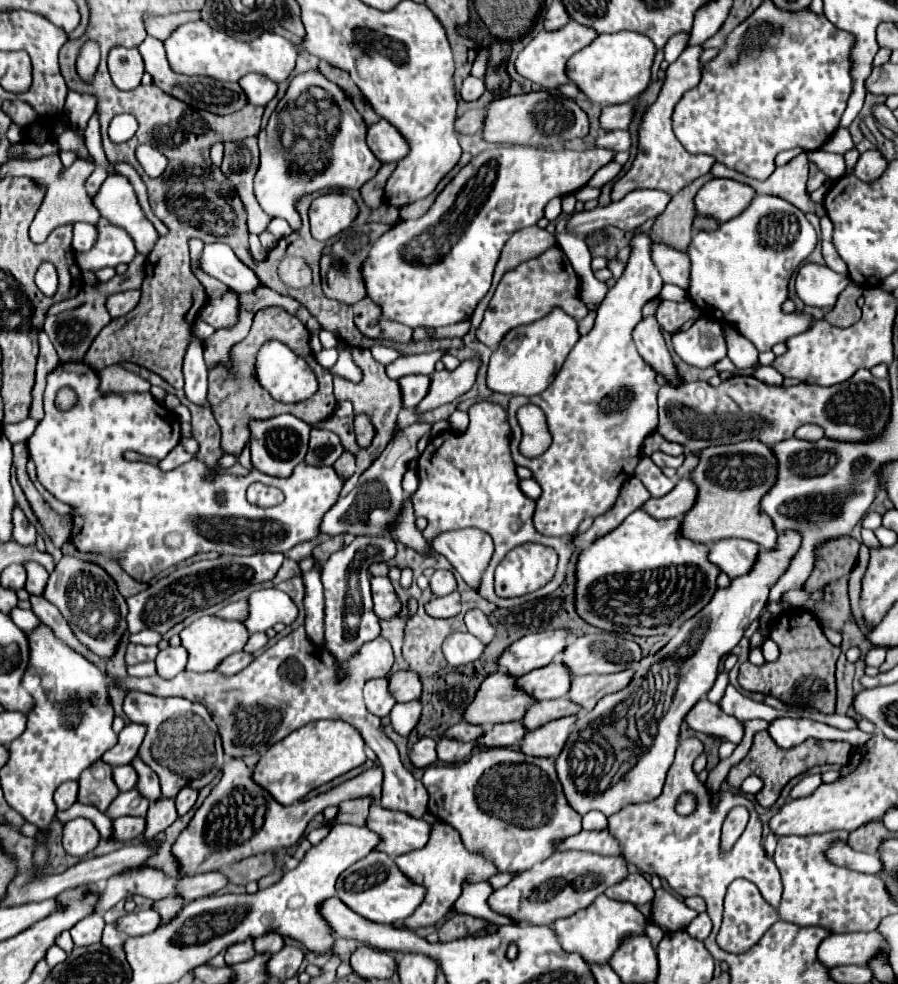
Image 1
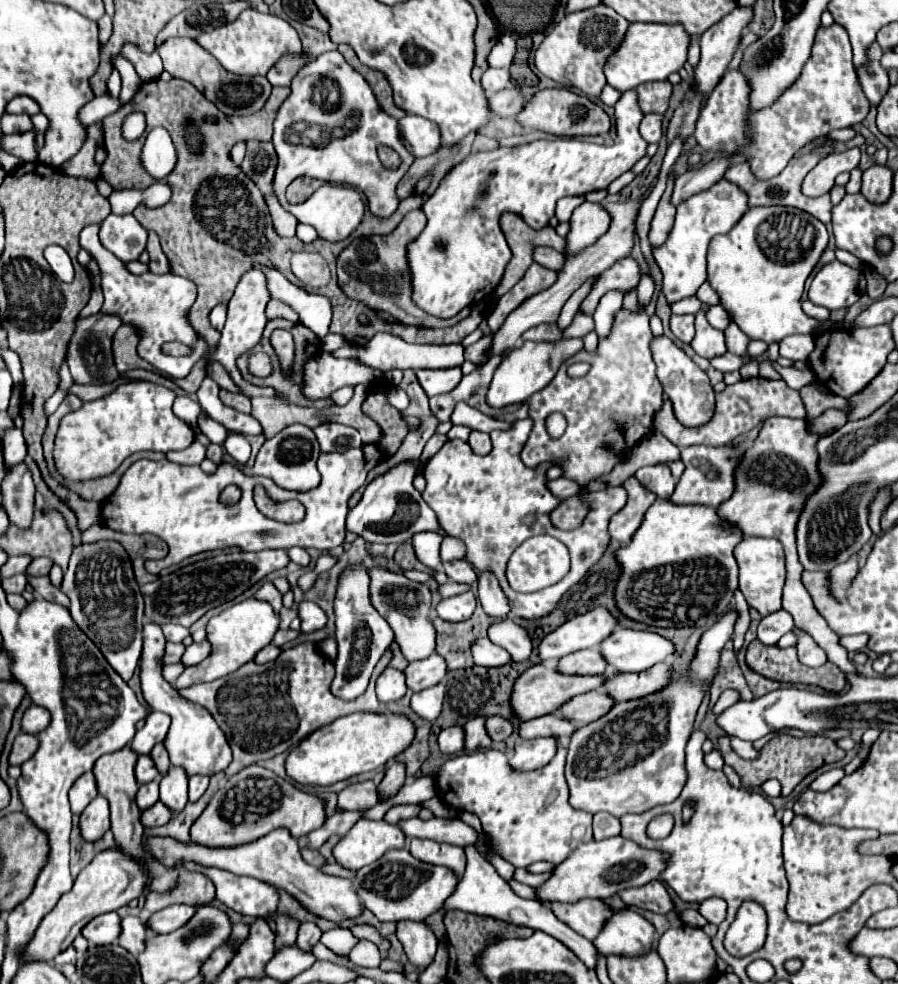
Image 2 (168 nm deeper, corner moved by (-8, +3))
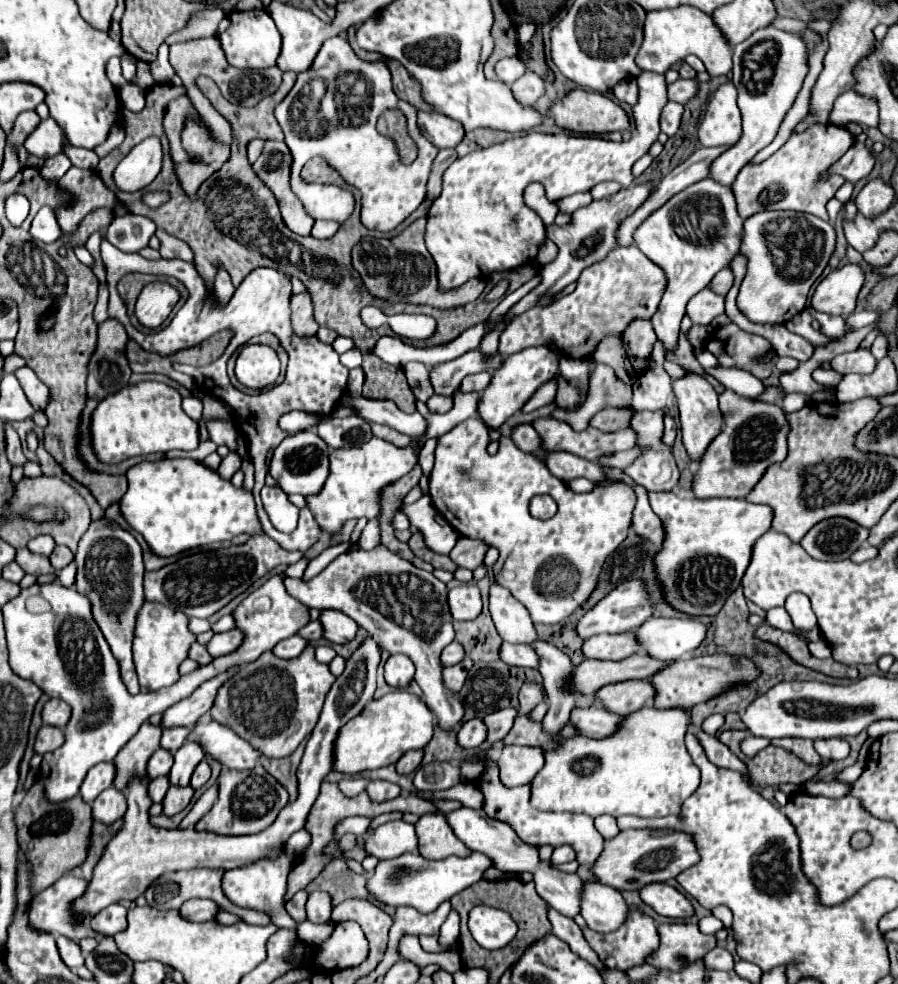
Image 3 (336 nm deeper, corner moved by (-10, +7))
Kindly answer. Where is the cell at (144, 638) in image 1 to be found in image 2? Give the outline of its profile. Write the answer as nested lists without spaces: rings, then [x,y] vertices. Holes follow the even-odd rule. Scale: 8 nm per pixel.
[[[164,625],[162,627],[162,633],[166,637],[166,641],[182,641],[184,637],[188,637],[188,629],[186,627],[180,627],[180,625]]]

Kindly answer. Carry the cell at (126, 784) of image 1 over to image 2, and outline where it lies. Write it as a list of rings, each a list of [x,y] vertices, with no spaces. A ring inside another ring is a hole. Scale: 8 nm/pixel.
[[[140,755],[138,761],[136,761],[136,779],[138,779],[138,783],[148,783],[156,777],[158,777],[158,771],[154,769],[154,763],[152,763],[150,755]]]

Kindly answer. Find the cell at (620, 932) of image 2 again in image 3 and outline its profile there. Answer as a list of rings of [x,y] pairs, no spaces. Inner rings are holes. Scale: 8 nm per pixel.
[[[584,881],[580,895],[580,915],[590,929],[608,933],[608,927],[620,927],[626,917],[626,901],[614,889],[600,881]]]

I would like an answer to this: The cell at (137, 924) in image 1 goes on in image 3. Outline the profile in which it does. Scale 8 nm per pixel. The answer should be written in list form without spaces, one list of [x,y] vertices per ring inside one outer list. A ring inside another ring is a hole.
[[[208,899],[186,901],[180,909],[180,913],[184,913],[184,917],[188,917],[190,921],[212,921],[212,919],[216,919],[216,915],[220,911],[222,909],[214,901],[208,901]]]

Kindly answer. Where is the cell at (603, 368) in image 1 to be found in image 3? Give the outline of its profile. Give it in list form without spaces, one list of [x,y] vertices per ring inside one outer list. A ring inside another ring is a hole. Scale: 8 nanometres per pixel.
[[[562,357],[560,359],[560,375],[564,379],[568,379],[570,383],[578,383],[582,389],[588,389],[588,359],[584,361],[576,361],[570,357]]]

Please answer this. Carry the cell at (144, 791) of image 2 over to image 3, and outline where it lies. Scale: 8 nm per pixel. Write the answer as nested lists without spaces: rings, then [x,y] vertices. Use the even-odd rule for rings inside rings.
[[[166,775],[152,779],[152,785],[148,785],[148,793],[150,793],[152,801],[154,801],[154,803],[162,803],[168,787],[170,787],[170,781],[168,781]]]

